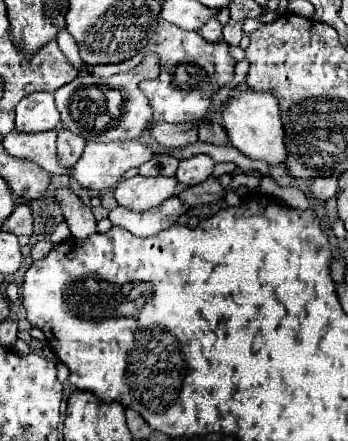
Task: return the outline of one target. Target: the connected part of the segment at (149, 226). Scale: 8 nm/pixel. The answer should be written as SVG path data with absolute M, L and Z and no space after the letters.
M169 198L161 206L139 212L139 214L131 212L131 210L127 210L123 206L117 206L115 210L109 212L109 220L113 222L113 226L125 228L133 236L149 238L149 236L159 234L161 230L173 226L173 222L181 214L185 214L187 210L189 210L189 206L185 206L179 198Z

